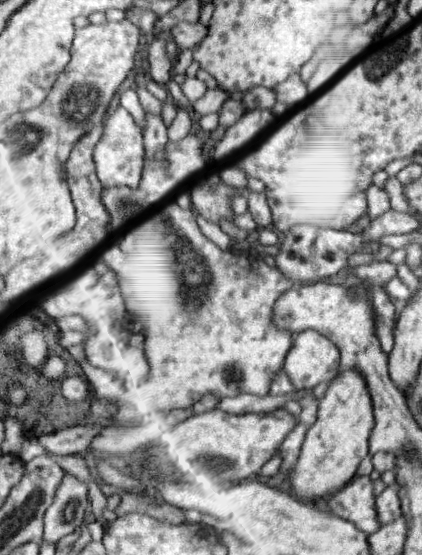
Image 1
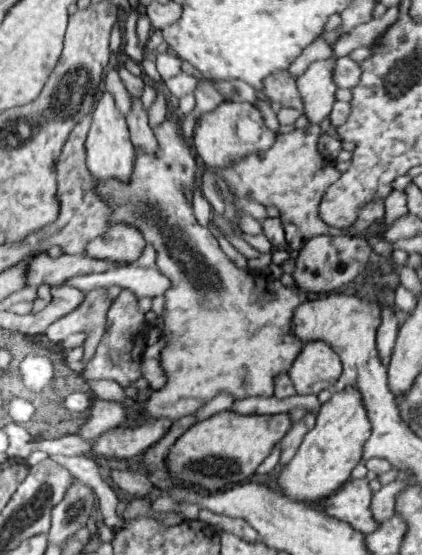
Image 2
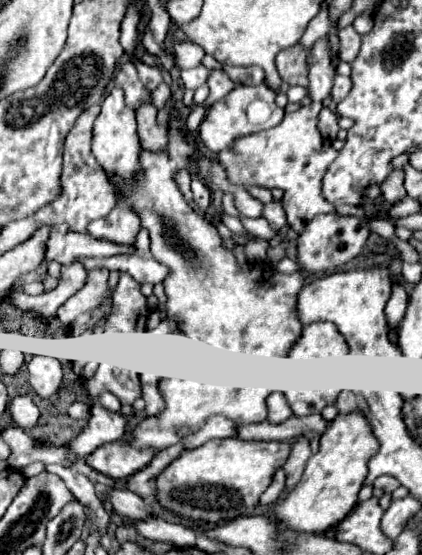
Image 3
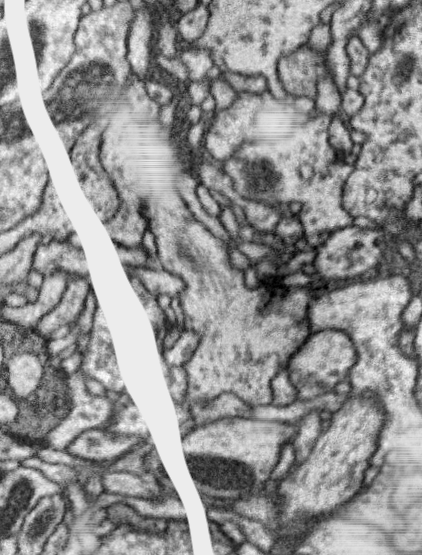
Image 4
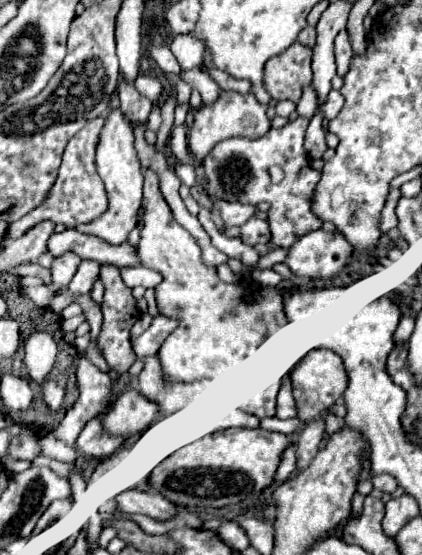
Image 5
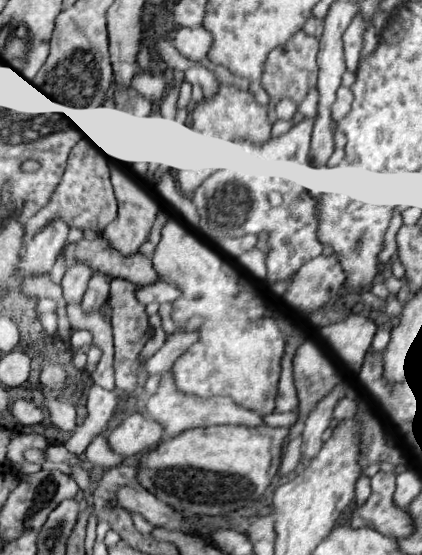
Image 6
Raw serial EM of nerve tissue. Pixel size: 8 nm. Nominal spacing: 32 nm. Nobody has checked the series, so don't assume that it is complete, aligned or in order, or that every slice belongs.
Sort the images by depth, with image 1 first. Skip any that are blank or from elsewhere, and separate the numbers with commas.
1, 2, 3, 4, 5, 6

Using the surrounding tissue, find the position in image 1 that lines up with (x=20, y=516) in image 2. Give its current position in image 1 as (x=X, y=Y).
(x=12, y=520)

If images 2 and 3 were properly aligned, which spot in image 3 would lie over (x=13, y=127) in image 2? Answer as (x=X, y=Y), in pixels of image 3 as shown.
(x=17, y=109)

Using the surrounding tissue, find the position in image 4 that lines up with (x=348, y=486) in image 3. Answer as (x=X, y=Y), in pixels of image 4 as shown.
(x=358, y=462)

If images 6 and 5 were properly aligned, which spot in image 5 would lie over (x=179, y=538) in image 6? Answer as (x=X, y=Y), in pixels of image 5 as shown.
(x=187, y=535)

